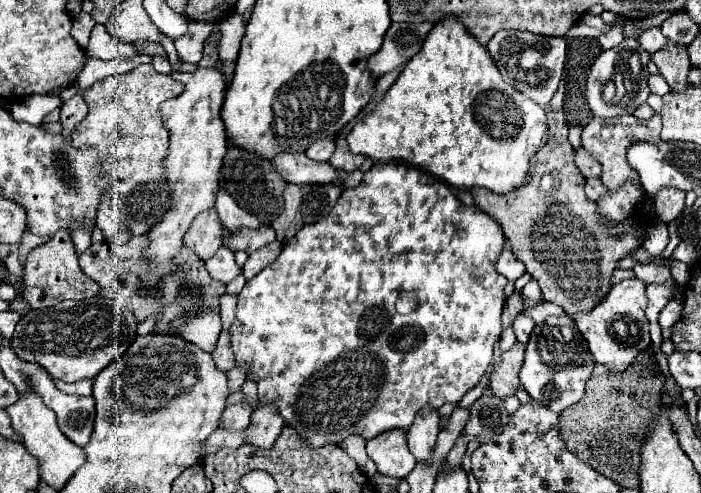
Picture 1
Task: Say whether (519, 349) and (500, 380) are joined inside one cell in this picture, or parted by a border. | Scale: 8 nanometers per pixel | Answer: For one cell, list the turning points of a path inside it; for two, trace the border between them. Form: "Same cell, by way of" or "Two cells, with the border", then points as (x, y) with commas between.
Same cell, by way of (508, 365)

